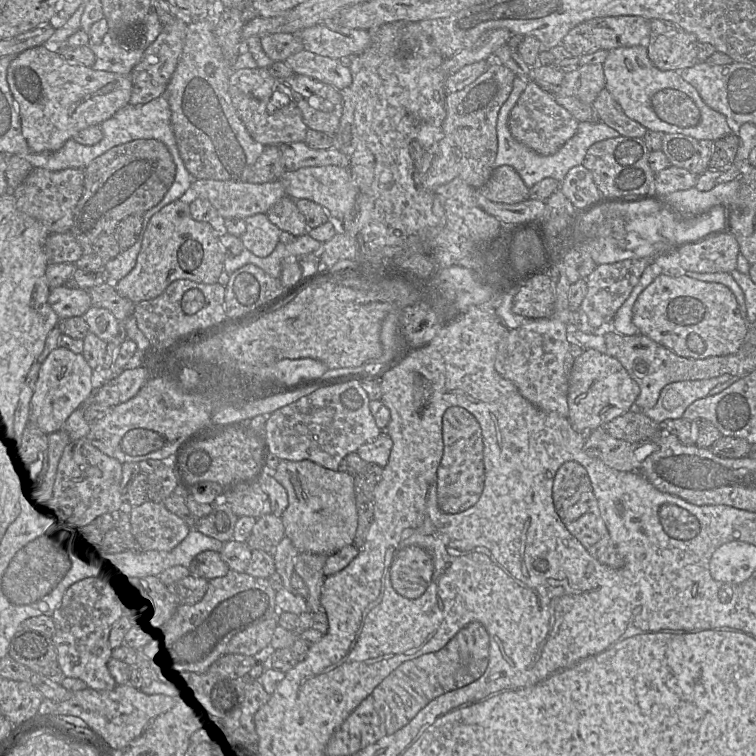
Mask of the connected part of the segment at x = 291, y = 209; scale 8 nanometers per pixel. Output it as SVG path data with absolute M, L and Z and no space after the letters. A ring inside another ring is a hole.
M287 195L277 201L267 211L266 216L281 231L288 232L295 237L308 231L304 216L297 208L296 201Z

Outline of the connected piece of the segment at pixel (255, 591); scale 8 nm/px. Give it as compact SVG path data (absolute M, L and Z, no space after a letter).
M231 569L225 576L209 580L208 589L199 602L180 604L166 620L166 642L158 654L158 666L214 663L226 653L226 647L235 634L265 619L280 616L282 612L279 612L275 603L276 592L268 578L258 578Z

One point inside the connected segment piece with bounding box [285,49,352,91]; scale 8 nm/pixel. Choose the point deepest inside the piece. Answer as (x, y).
(332, 71)

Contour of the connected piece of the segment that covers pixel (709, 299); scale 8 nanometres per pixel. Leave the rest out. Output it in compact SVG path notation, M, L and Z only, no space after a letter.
M660 274L659 276L657 276L640 294L639 296L637 297L634 305L633 305L633 308L632 308L632 322L633 324L638 328L638 331L640 334L642 335L645 335L647 337L649 337L650 339L652 339L653 341L667 347L668 349L672 350L675 354L677 354L678 356L682 356L682 357L686 357L686 358L693 358L693 359L705 359L705 358L708 358L708 357L712 357L712 356L726 356L726 355L731 355L731 354L734 354L736 353L739 348L742 346L742 344L744 343L745 341L745 338L747 336L747 333L749 331L749 323L748 323L748 320L747 320L747 312L746 312L746 307L745 307L745 312L741 311L737 301L736 301L736 298L735 296L733 295L733 293L730 291L730 289L728 289L726 286L724 286L723 284L721 283L716 283L716 282L707 282L707 281L701 281L701 280L698 280L698 279L694 279L694 278L691 278L689 276L687 276L686 274L685 275L681 275L681 276L669 276L669 275L666 275L666 274Z

